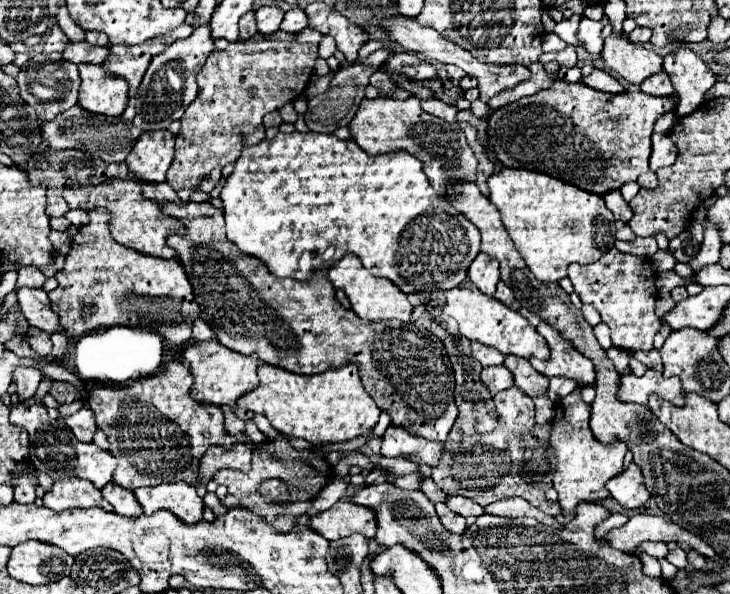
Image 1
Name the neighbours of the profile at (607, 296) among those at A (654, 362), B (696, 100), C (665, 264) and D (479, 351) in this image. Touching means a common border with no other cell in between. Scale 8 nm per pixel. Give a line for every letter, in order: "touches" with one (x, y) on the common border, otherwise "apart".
A: touches (642, 350)
B: apart
C: touches (653, 266)
D: apart

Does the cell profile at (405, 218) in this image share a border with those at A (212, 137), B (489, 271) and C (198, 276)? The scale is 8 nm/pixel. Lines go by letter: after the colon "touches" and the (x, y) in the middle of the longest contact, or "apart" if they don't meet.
A: touches (248, 146)
B: touches (471, 263)
C: touches (261, 259)

